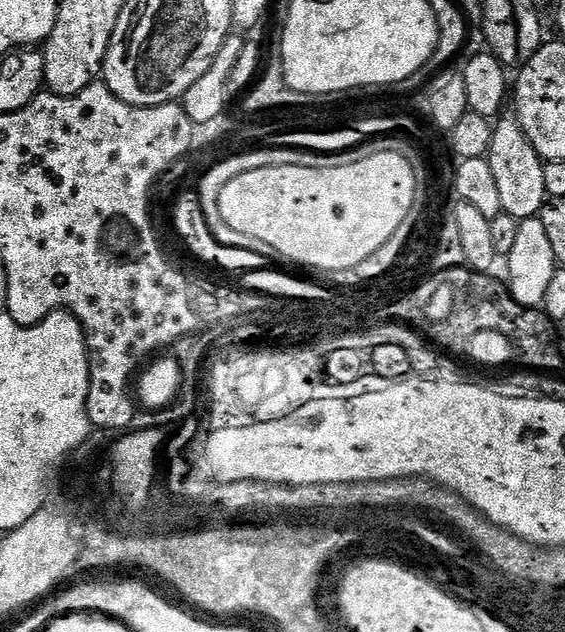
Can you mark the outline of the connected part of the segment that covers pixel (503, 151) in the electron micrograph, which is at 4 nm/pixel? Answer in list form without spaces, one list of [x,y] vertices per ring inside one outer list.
[[[499,120],[494,125],[494,138],[490,144],[488,160],[492,167],[493,178],[497,182],[497,194],[500,195],[502,212],[512,215],[518,221],[523,221],[529,217],[539,216],[548,200],[544,191],[544,162],[518,126],[517,120],[509,120]]]

